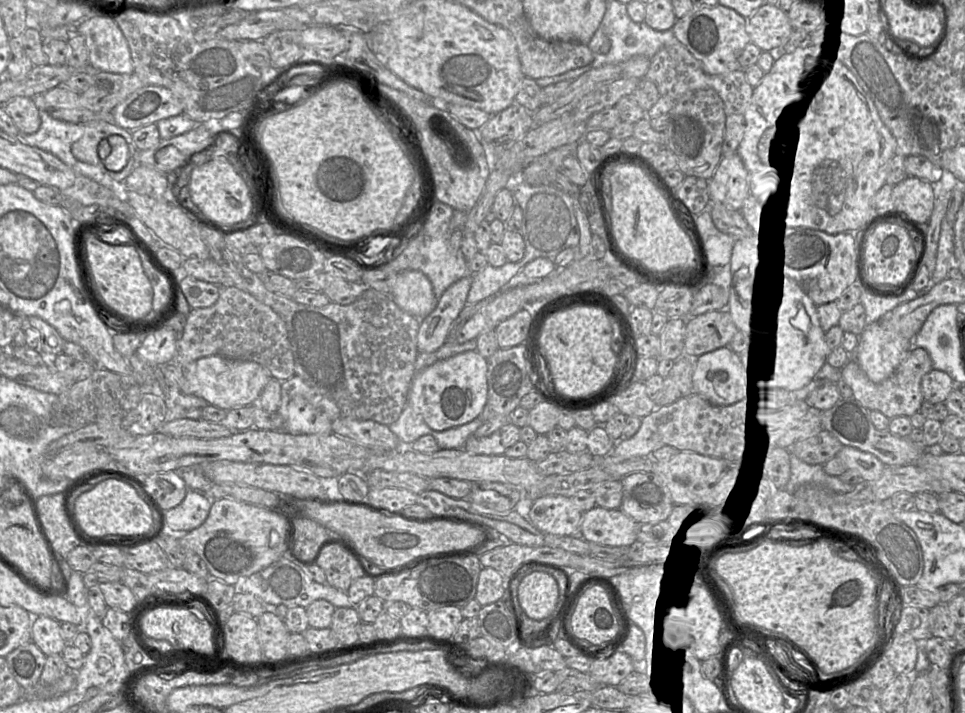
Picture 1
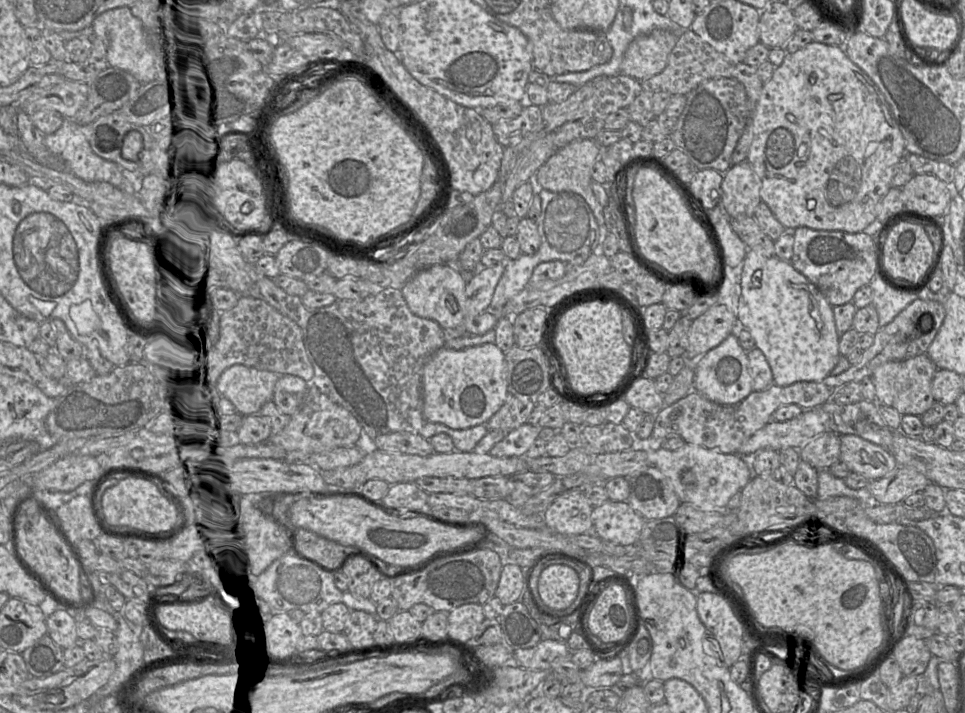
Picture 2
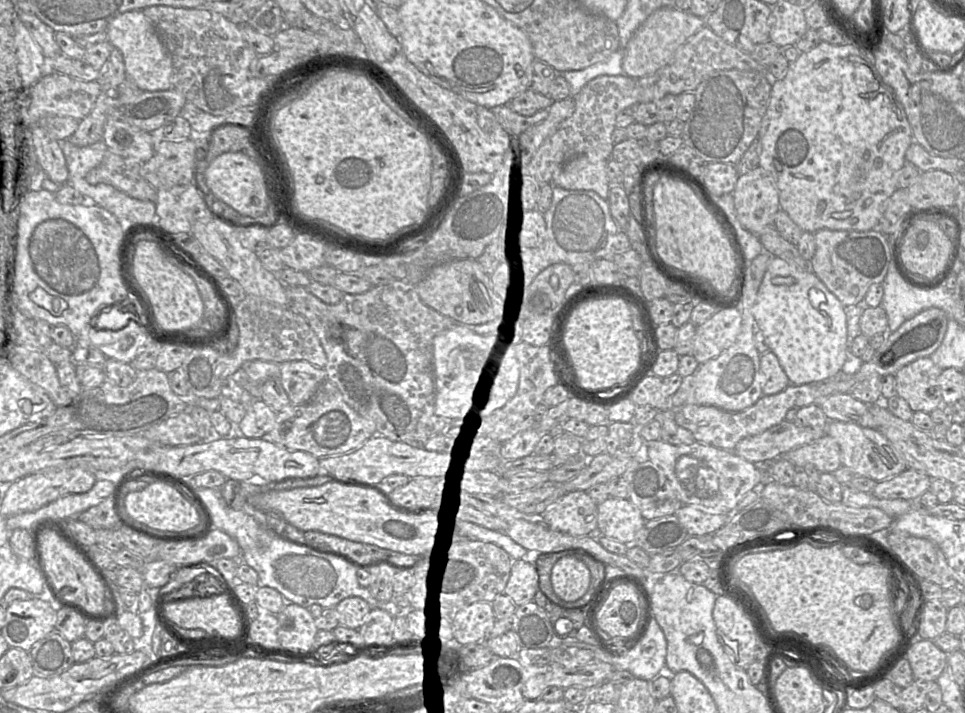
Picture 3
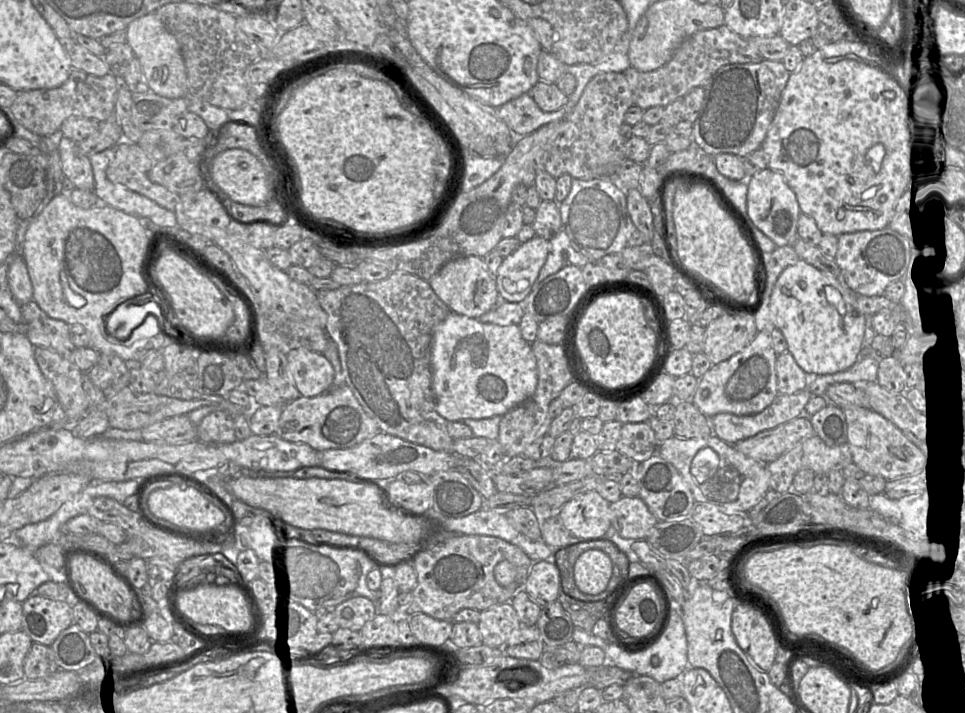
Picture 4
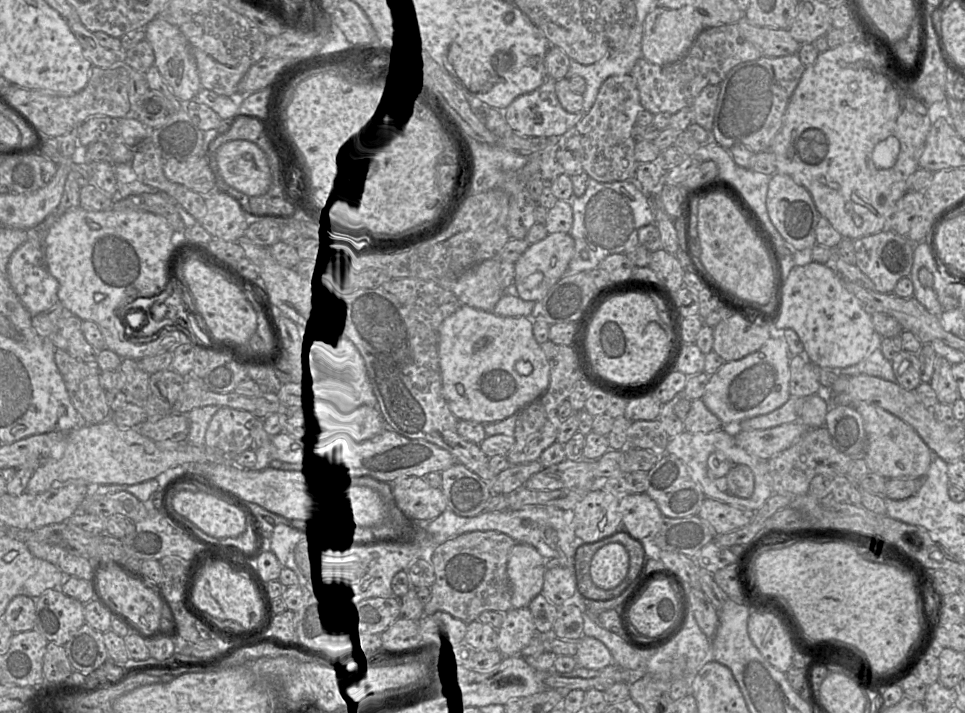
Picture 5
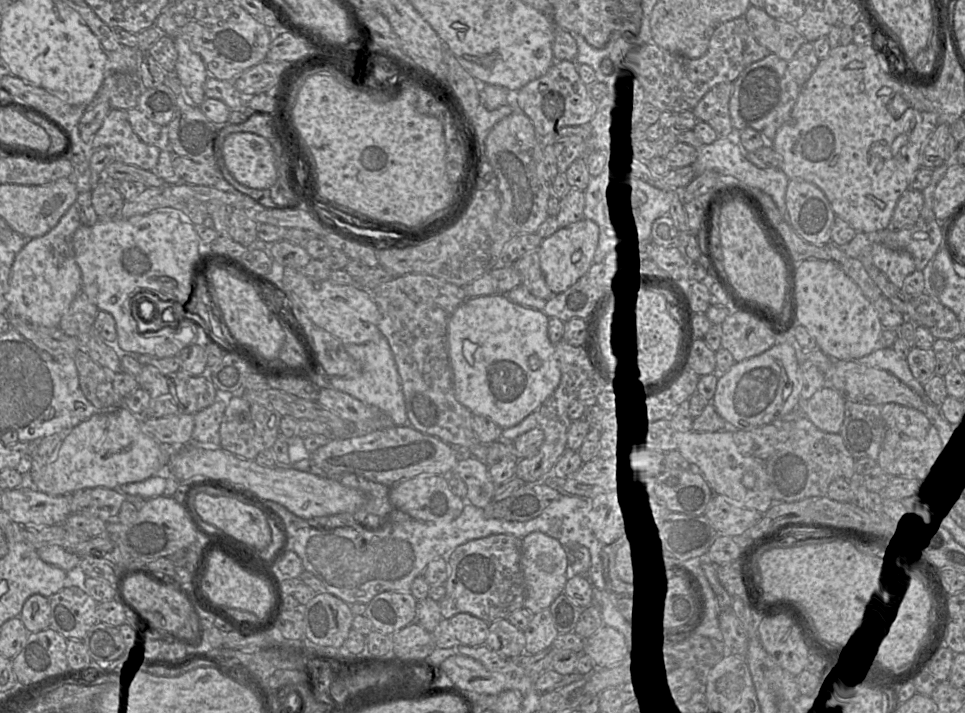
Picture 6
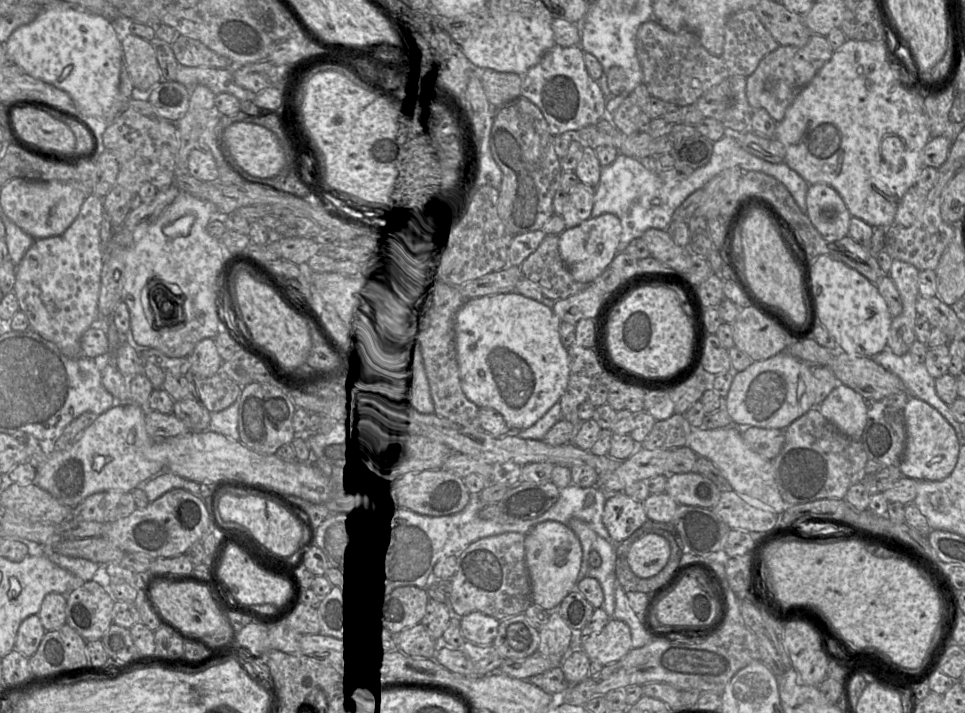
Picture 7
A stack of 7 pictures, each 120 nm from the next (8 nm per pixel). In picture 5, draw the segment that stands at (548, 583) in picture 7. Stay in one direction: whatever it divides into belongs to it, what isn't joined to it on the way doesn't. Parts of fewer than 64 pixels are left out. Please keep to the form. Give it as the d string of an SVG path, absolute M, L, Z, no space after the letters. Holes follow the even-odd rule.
M524 543L514 545L508 555L506 565L512 608L526 608L534 597L541 594L546 570L547 560L533 546Z

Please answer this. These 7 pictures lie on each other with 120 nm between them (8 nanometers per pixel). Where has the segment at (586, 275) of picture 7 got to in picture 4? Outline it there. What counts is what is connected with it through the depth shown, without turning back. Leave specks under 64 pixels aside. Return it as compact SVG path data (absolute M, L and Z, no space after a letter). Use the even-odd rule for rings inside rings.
M535 236L504 258L496 279L499 295L507 302L519 303L531 293L550 252L550 241Z

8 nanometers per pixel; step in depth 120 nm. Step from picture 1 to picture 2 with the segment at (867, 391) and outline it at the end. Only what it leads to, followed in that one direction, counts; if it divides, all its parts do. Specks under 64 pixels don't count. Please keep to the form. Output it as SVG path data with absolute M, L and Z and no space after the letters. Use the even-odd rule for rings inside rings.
M926 354L880 365L872 374L876 402L896 409L901 415L921 416L935 402L931 386L936 371L936 365Z

